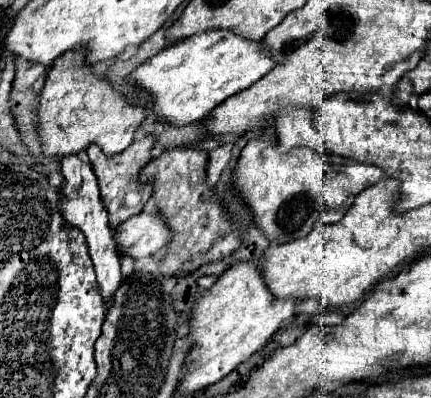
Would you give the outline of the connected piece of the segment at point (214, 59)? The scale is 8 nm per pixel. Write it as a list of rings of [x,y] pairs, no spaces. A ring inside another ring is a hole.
[[[205,30],[167,46],[143,62],[129,76],[129,82],[153,94],[155,112],[161,120],[183,126],[203,120],[223,100],[239,94],[273,68],[275,60],[263,40],[243,38],[233,30]]]

